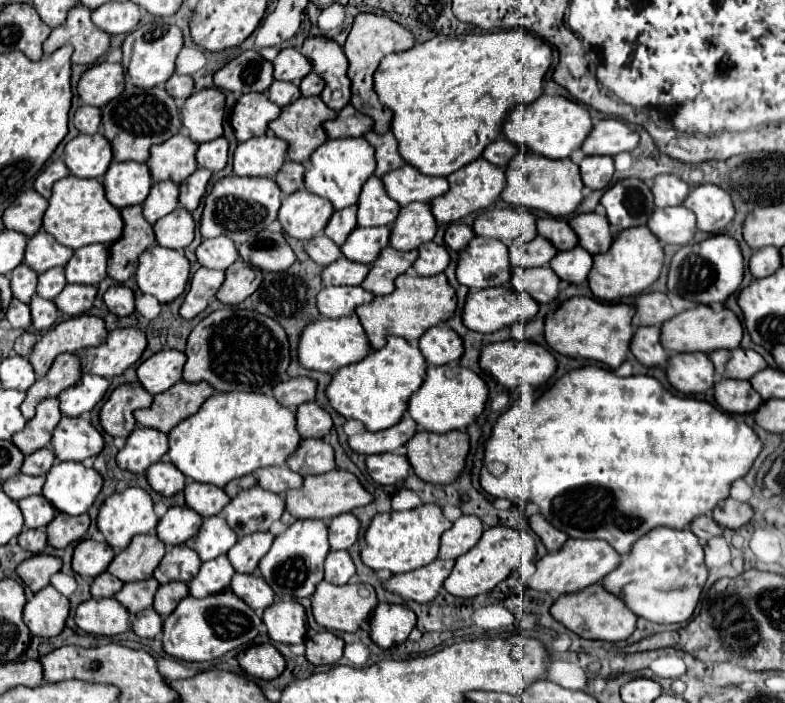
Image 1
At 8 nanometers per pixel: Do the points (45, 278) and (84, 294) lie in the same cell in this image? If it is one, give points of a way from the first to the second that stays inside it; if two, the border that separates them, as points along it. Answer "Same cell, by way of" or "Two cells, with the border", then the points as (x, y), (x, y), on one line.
Two cells, with the border (54, 301), (57, 298), (57, 295), (59, 295), (59, 293), (61, 293), (61, 291), (65, 288), (65, 285), (68, 284)

